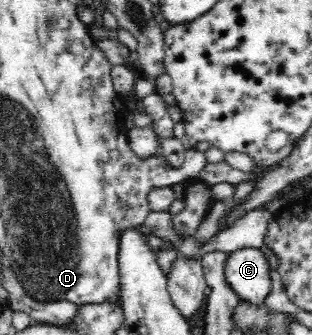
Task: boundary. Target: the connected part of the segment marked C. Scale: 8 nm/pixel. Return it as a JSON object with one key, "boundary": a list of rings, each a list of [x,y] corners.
{"boundary":[[[240,248],[229,253],[226,280],[242,301],[262,305],[272,288],[270,263],[261,248]]]}

